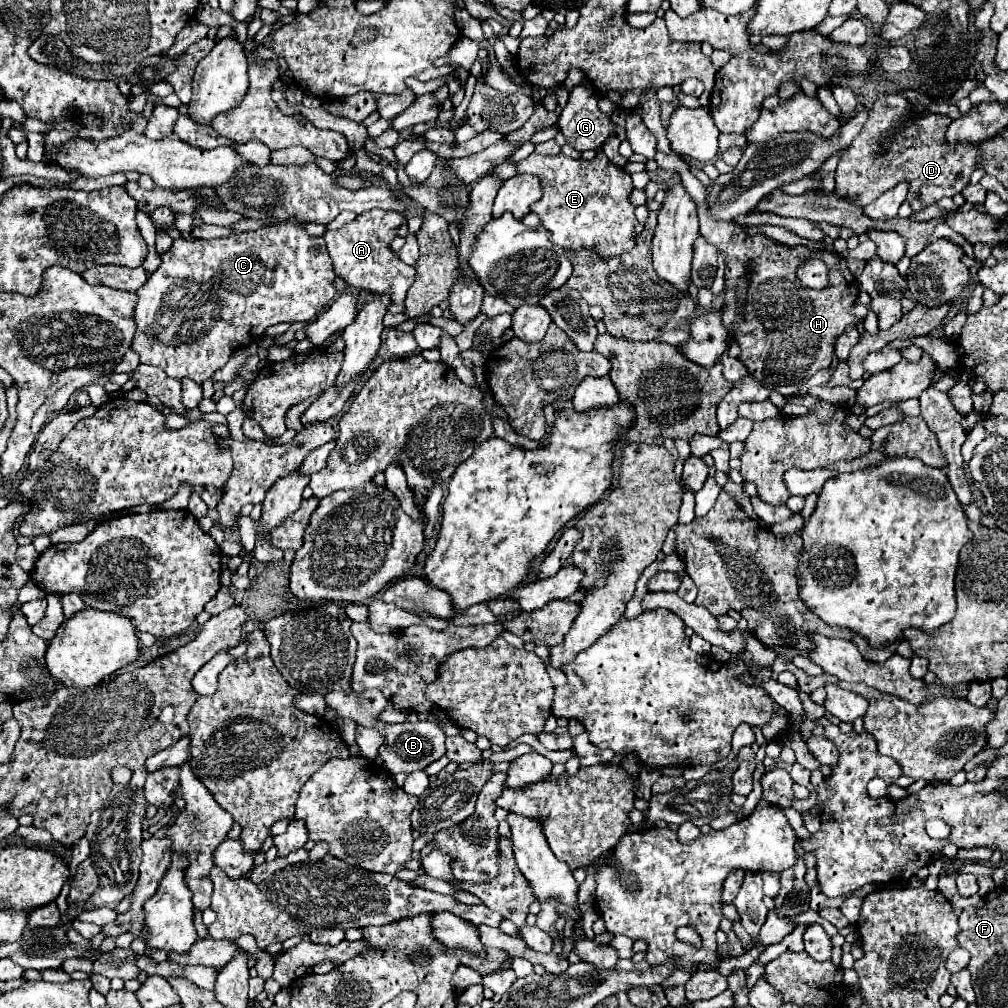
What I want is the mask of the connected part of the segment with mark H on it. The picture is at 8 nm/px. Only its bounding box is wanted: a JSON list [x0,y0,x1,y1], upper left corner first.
[679,166,859,396]

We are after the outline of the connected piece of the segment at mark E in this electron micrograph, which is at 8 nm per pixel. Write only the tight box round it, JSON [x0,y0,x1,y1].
[517,152,635,260]

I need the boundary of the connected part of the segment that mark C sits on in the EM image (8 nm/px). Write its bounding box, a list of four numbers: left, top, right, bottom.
[131,222,335,384]

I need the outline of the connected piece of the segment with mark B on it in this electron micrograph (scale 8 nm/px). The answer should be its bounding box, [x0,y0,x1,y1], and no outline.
[379,722,445,774]

